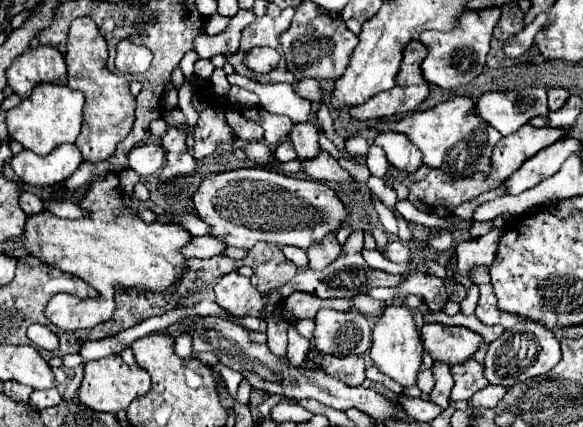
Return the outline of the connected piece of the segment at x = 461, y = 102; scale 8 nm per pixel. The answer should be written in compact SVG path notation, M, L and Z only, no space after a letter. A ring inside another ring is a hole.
M453 97L449 101L443 101L427 111L417 111L413 115L403 117L397 123L379 123L377 131L399 131L405 133L423 153L423 163L431 167L439 167L447 171L451 177L473 177L477 173L489 175L493 171L491 167L491 151L501 139L499 131L495 131L491 125L487 125L479 115L475 113L475 101L471 97ZM459 143L467 145L463 151L451 151Z

